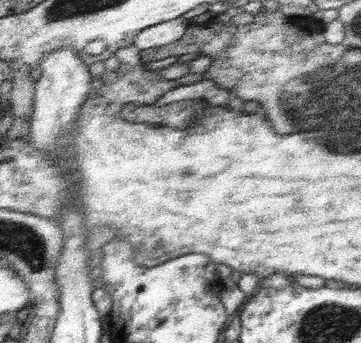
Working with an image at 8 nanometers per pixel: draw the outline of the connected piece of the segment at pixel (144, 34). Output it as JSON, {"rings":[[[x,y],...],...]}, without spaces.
{"rings":[[[179,17],[165,23],[148,27],[137,34],[134,46],[140,50],[144,50],[173,43],[186,32],[189,24],[190,21]]]}

